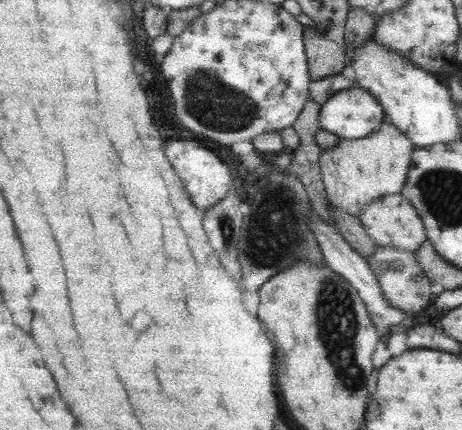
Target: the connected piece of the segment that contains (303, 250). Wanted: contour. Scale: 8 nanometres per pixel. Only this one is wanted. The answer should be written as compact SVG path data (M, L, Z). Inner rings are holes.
M283 174L274 185L269 180L264 189L265 203L263 196L259 196L257 206L253 202L251 208L246 208L238 242L239 262L243 266L242 284L245 292L250 293L259 293L272 276L281 274L296 262L311 261L314 265L325 265L319 241L308 225L306 214L313 209L313 204L302 181L294 174Z

